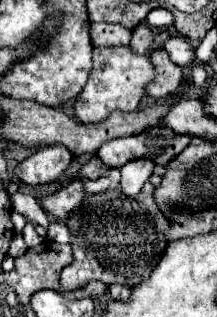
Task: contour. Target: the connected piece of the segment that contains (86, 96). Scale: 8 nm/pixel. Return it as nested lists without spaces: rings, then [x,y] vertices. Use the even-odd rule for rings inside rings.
[[[93,48],[93,68],[75,102],[75,114],[83,124],[103,122],[113,110],[133,112],[145,96],[145,86],[155,78],[155,66],[147,56],[131,54],[129,48]]]

